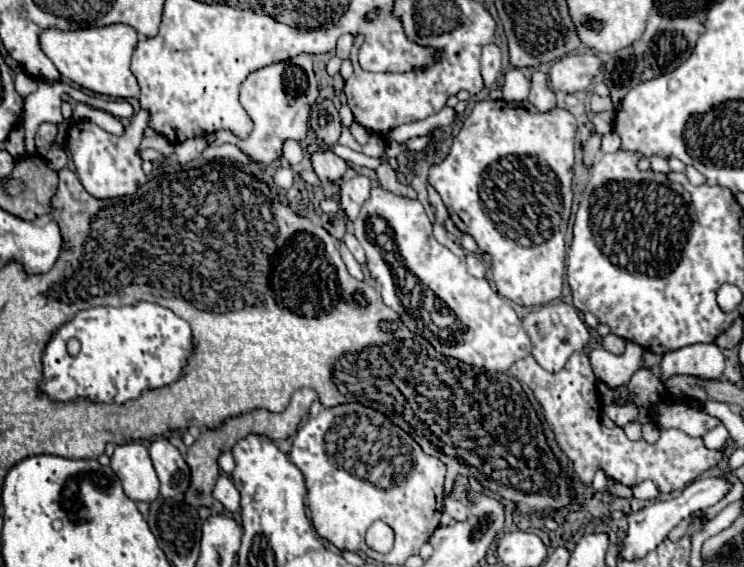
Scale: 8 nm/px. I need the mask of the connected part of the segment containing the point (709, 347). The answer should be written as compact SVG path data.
M693 344L667 352L659 366L663 378L687 374L703 380L719 380L723 376L723 368L725 358L721 348L715 344Z

